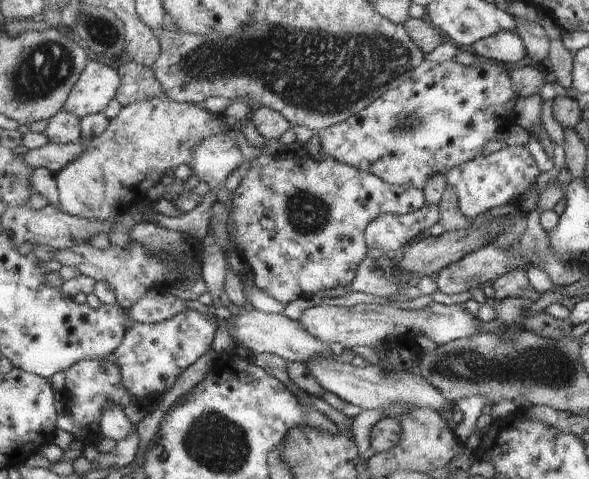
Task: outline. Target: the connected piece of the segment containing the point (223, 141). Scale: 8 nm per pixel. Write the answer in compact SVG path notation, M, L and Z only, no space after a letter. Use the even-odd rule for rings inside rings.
M224 134L206 138L198 142L194 148L194 162L192 162L192 174L199 180L208 183L210 189L217 193L217 202L224 202L228 206L228 220L232 212L232 199L234 191L224 188L224 181L240 169L244 161L244 154L238 148L235 139Z

